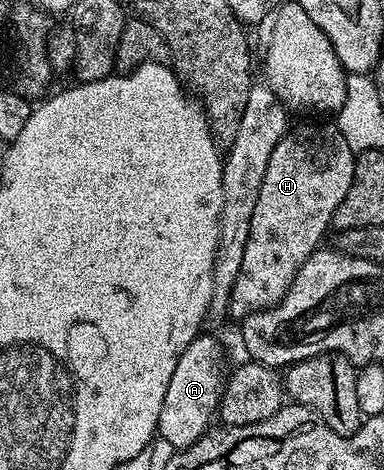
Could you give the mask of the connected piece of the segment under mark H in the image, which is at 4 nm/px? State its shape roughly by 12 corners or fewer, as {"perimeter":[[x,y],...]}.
{"perimeter":[[337,124],[276,143],[229,316],[281,301],[352,187]]}

